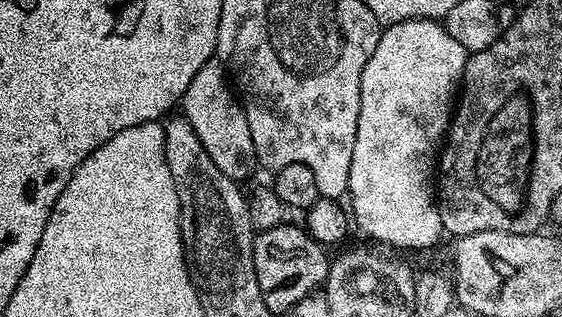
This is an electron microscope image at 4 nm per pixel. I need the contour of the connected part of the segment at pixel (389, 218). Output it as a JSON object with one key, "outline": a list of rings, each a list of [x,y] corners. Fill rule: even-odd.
{"outline":[[[407,19],[401,23],[385,26],[380,32],[380,40],[370,57],[366,61],[366,69],[362,69],[362,89],[360,90],[360,108],[358,109],[358,133],[354,137],[354,157],[350,161],[350,181],[348,182],[347,198],[350,203],[350,215],[356,223],[372,239],[380,243],[389,243],[392,247],[409,247],[412,251],[424,251],[439,241],[440,235],[445,234],[442,217],[438,206],[438,195],[434,190],[434,172],[438,167],[438,152],[445,142],[449,126],[454,114],[454,100],[458,95],[458,88],[464,78],[464,63],[468,60],[469,52],[464,50],[454,37],[445,29],[443,22],[434,19]]]}

